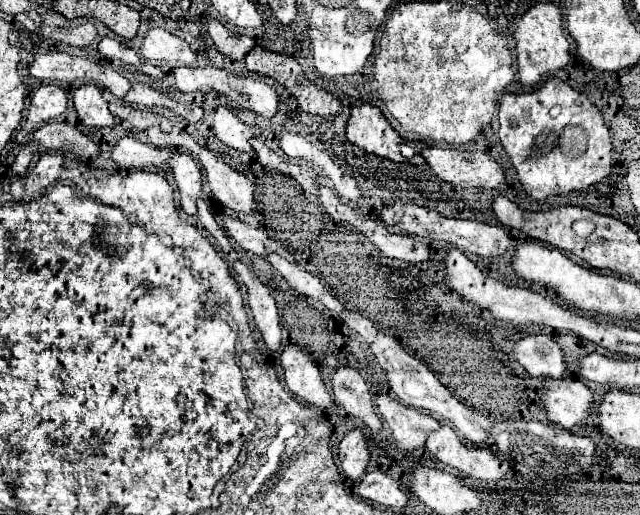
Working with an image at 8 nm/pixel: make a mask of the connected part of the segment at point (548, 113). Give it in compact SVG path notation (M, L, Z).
M549 78L541 88L533 90L533 92L503 94L501 100L499 100L499 112L497 112L497 114L499 114L499 124L501 124L501 128L499 128L501 146L507 150L509 160L513 162L519 182L523 184L525 192L531 194L535 200L545 200L545 198L549 198L549 196L567 194L567 192L573 192L575 188L577 188L577 190L585 190L585 188L589 188L591 184L597 184L597 182L601 182L605 176L609 176L609 172L611 172L611 136L609 136L609 130L607 130L607 126L605 126L605 122L603 122L603 118L601 118L601 112L587 100L587 96L585 96L583 92L571 88L571 86L565 84L563 80L559 80L559 78Z

